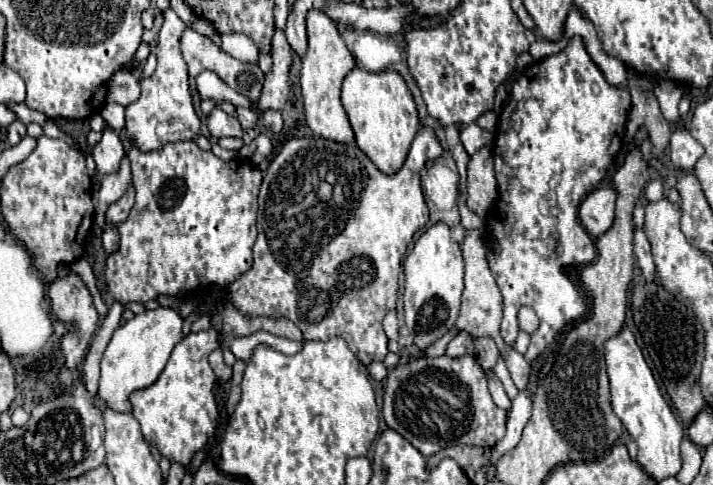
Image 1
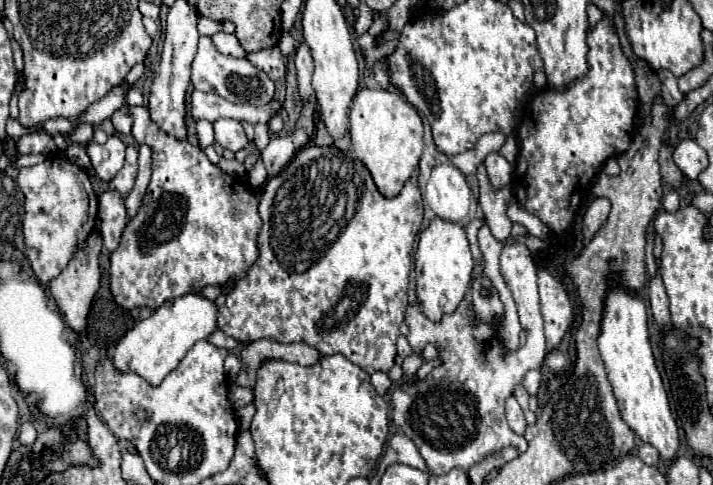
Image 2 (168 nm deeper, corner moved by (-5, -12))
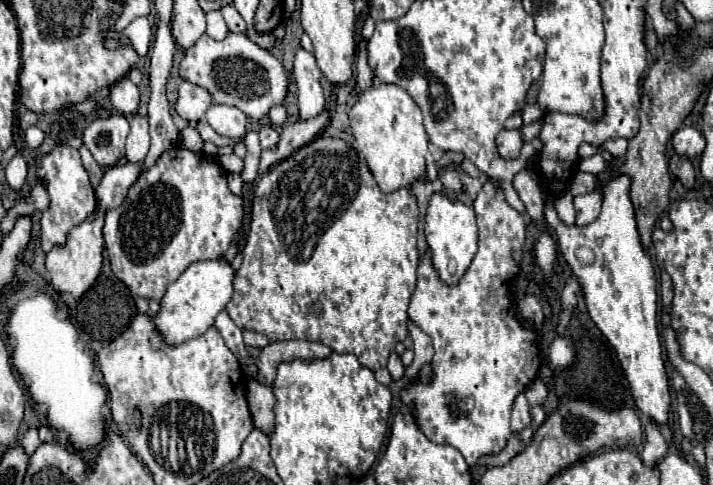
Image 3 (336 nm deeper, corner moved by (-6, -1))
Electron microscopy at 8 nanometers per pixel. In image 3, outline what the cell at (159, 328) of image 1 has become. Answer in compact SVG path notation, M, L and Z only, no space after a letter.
M196 261L192 263L172 285L168 285L162 301L160 313L152 315L152 325L160 333L162 341L168 347L182 345L188 339L194 339L212 327L216 315L226 307L232 297L232 279L234 271L230 263L218 261Z

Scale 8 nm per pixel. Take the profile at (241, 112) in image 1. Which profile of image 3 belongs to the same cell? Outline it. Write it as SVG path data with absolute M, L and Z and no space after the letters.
M270 123L262 125L260 127L260 143L262 143L262 149L270 149L270 147L276 147L278 143L278 129Z

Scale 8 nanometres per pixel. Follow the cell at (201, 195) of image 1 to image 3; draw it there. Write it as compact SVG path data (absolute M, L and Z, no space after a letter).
M174 145L166 149L152 169L142 173L130 187L128 197L118 209L106 213L104 243L108 247L110 265L114 275L126 283L132 295L160 301L166 287L176 281L188 265L196 261L214 261L224 257L232 243L238 243L244 221L244 203L240 195L234 195L228 187L228 179L222 167L202 153L194 153L186 147Z

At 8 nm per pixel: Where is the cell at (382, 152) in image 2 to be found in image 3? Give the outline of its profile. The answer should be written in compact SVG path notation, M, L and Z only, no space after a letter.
M376 83L376 85L372 85L372 87L368 87L366 91L360 93L360 97L354 103L354 107L350 109L348 117L350 117L354 147L368 161L368 167L370 167L370 171L372 171L372 175L374 175L382 193L392 193L400 187L406 187L406 185L414 183L418 177L424 175L424 171L426 171L424 157L428 153L428 135L424 131L422 113L418 109L418 105L414 103L414 99L404 89L400 89L398 85Z

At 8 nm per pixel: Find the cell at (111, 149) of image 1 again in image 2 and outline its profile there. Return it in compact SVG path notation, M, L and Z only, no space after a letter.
M109 136L109 140L105 144L97 144L91 142L87 146L87 154L91 158L91 164L97 172L97 176L105 182L109 182L123 166L125 160L125 144L119 136Z

